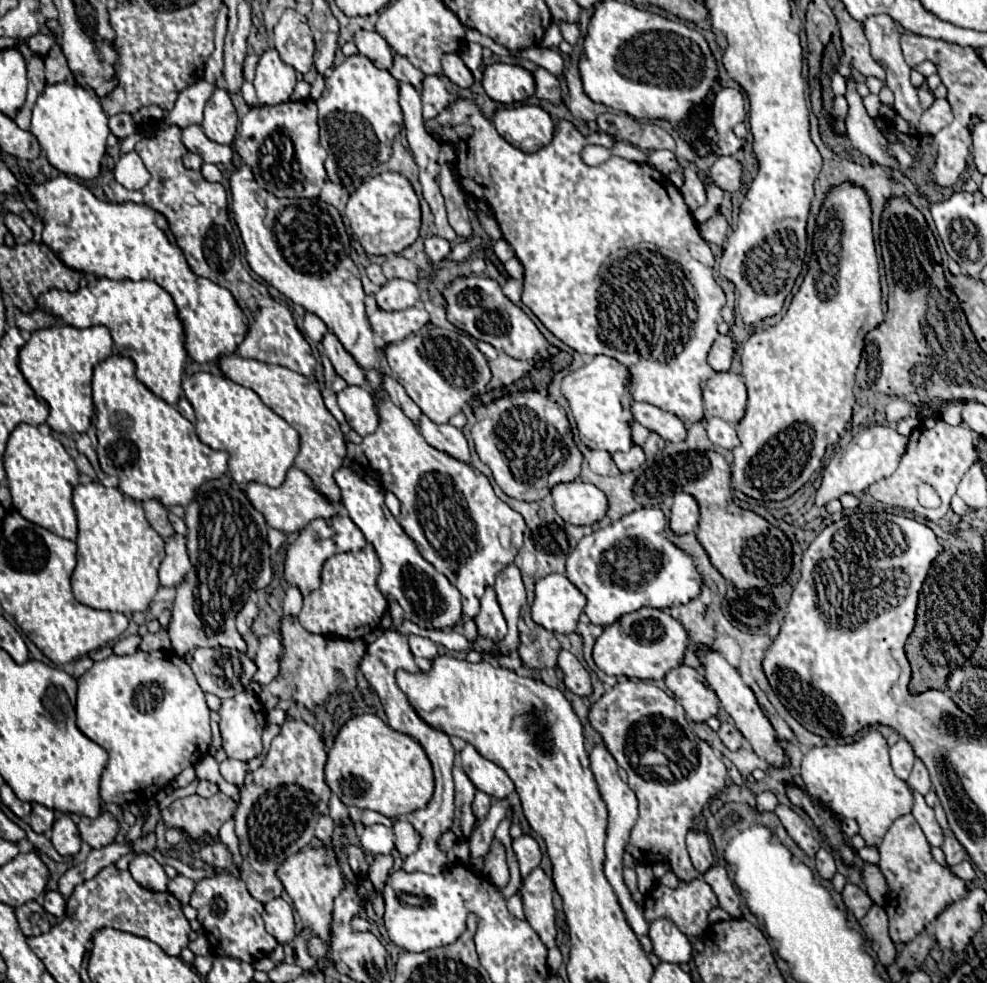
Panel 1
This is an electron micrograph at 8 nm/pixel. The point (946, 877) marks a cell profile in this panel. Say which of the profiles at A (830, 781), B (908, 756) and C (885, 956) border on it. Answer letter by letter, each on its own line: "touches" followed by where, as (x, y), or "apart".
A: touches (890, 826)
B: apart
C: touches (888, 927)

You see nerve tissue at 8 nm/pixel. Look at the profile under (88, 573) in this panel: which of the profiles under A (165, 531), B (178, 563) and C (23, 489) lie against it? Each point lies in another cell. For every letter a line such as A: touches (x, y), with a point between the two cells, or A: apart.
A: touches (150, 523)
B: touches (160, 563)
C: touches (74, 511)

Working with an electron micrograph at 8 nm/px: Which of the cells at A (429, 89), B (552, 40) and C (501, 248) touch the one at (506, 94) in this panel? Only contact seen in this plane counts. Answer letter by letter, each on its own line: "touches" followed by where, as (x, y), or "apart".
A: apart
B: apart
C: apart

